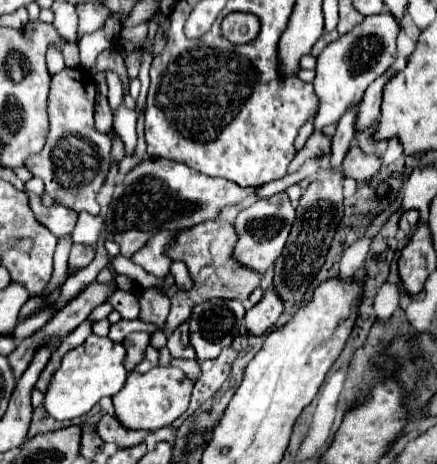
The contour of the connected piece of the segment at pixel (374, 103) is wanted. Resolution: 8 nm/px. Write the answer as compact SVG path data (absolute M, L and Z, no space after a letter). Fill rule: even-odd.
M383 74L367 88L363 100L359 102L359 110L357 110L357 126L355 126L357 132L363 132L373 122L377 122L379 108L381 108L381 90L387 80L389 80L389 74Z

